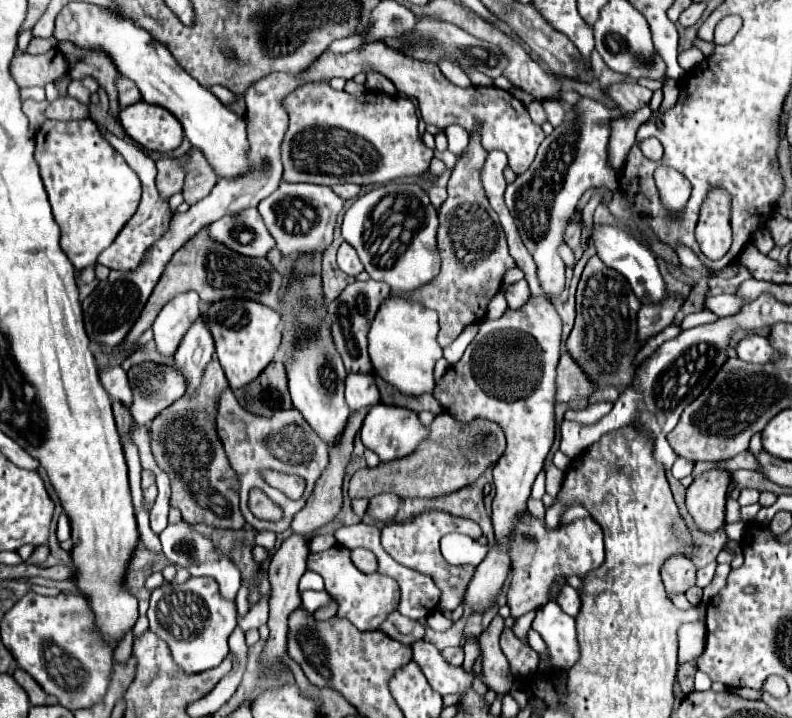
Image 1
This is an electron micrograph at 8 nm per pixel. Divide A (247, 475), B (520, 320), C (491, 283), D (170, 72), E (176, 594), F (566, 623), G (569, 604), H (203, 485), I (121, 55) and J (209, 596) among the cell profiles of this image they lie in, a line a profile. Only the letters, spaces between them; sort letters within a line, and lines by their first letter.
A
B
C
D I
E J
F
G
H

